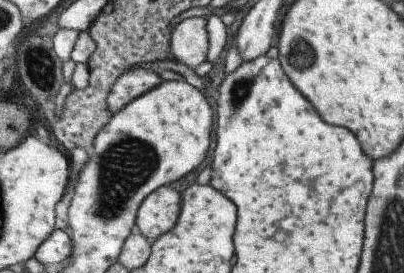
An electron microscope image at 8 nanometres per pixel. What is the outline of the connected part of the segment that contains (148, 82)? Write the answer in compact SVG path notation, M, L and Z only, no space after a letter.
M130 68L124 71L110 85L106 95L106 108L115 113L126 106L133 98L156 88L162 78L156 72L145 68Z

